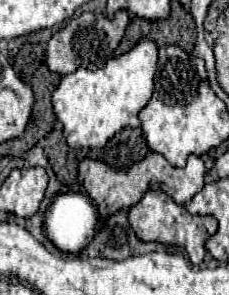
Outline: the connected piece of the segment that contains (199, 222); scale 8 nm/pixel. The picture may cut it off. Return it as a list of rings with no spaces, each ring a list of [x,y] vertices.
[[[147,191],[137,205],[129,209],[129,223],[141,241],[161,241],[185,247],[191,263],[199,265],[205,257],[205,241],[209,237],[203,215],[191,215],[185,205],[175,203],[165,191]]]

